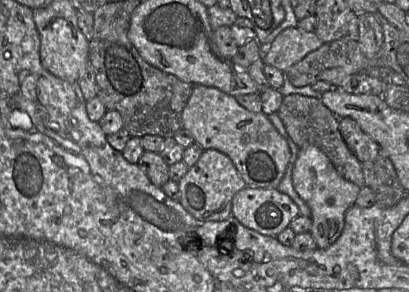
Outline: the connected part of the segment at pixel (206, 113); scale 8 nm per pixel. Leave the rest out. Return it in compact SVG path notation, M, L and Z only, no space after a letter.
M194 85L182 111L181 120L182 128L192 135L195 143L203 150L218 150L232 160L247 187L277 189L290 163L291 151L287 140L278 132L268 115L245 109L237 102L235 96L226 94L215 87Z

